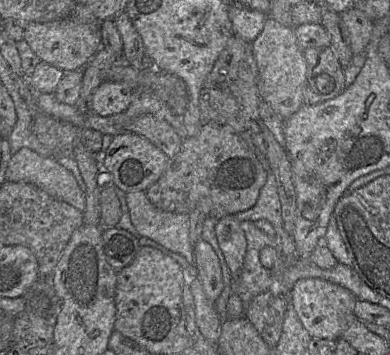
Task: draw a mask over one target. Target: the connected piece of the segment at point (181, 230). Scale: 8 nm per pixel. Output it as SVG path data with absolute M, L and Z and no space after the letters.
M146 191L127 193L126 202L131 221L140 236L181 254L193 264L194 243L190 240L188 214L157 208L148 199Z

